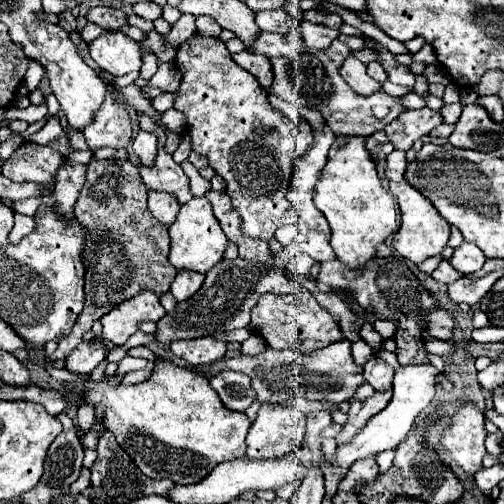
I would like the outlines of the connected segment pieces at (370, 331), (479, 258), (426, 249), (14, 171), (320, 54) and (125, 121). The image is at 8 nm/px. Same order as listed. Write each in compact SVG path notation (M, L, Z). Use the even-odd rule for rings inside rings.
M361 328L359 330L359 334L361 334L361 338L365 340L365 342L369 342L375 350L379 350L381 348L381 336L375 332L375 328Z
M463 242L459 248L455 248L453 256L451 256L451 266L461 272L461 274L471 274L477 272L481 268L481 264L485 262L485 254L477 248L477 244L473 242Z
M407 180L391 182L389 190L397 198L399 208L401 208L401 226L393 234L393 248L397 250L397 254L405 260L415 262L415 264L419 264L419 262L423 262L435 254L441 254L441 250L445 248L445 244L449 240L449 224L433 208L431 200L421 196L421 192L417 192L417 188L413 188Z
M23 142L5 162L1 172L13 182L35 182L45 188L45 196L53 194L55 176L59 168L65 166L65 156L61 156L51 146L41 146L35 142Z
M333 40L329 48L313 50L313 54L303 52L293 58L273 58L271 60L273 84L269 88L269 94L279 96L283 86L287 86L287 80L291 80L291 84L299 96L299 102L307 108L319 110L323 114L327 126L337 136L341 136L341 134L371 136L373 132L383 130L385 124L395 120L403 112L403 106L399 104L397 98L387 96L383 90L375 92L373 96L357 96L357 92L353 92L353 88L349 88L349 84L339 74L339 68L349 54L351 54L351 48L347 44L343 44L341 40Z
M105 98L101 108L93 114L93 122L83 130L87 146L91 150L109 146L125 148L131 138L131 116L125 104L119 104L115 98Z

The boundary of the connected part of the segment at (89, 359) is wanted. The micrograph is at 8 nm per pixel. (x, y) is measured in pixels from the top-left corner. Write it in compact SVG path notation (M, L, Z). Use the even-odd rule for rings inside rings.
M97 340L93 342L81 342L67 358L65 358L65 368L69 372L77 374L91 374L95 366L107 356L107 348L99 344Z

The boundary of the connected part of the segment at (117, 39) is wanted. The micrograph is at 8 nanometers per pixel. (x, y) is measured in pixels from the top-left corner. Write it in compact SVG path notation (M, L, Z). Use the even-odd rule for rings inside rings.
M103 32L89 44L91 58L109 74L125 76L141 68L139 42L131 40L123 32Z

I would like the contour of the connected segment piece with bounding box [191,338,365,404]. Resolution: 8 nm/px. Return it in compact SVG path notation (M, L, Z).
M339 340L323 350L315 350L311 354L303 354L299 350L273 350L267 348L265 352L257 356L235 356L235 358L221 358L205 366L191 366L191 372L203 374L205 378L215 376L223 370L233 370L233 372L243 372L251 378L251 384L259 396L261 402L273 402L279 404L283 400L301 396L307 400L333 400L333 402L343 402L349 400L355 394L355 388L365 382L363 378L363 368L353 364L351 358L351 342Z

